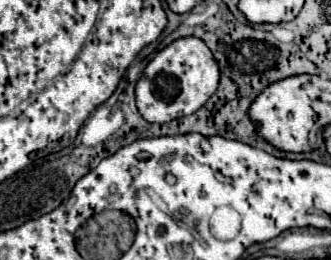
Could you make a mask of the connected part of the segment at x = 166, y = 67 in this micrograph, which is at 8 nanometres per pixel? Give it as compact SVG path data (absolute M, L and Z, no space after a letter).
M182 37L164 47L144 69L136 83L136 107L150 123L168 123L198 111L218 89L220 71L206 43L198 37Z

